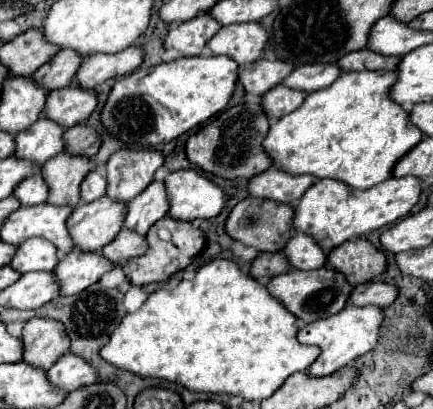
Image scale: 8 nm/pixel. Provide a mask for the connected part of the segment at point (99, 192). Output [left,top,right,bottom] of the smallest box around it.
[80,170,106,202]

